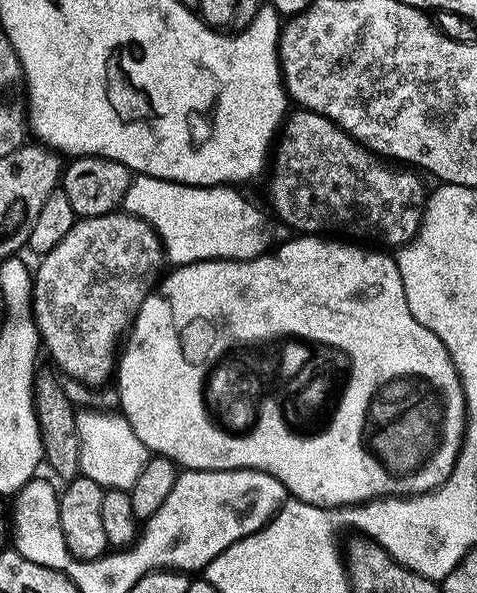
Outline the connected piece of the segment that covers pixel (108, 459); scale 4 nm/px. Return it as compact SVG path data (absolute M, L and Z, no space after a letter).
M81 411L77 418L77 432L80 438L81 475L104 490L133 491L152 454L136 437L130 424L116 414Z

